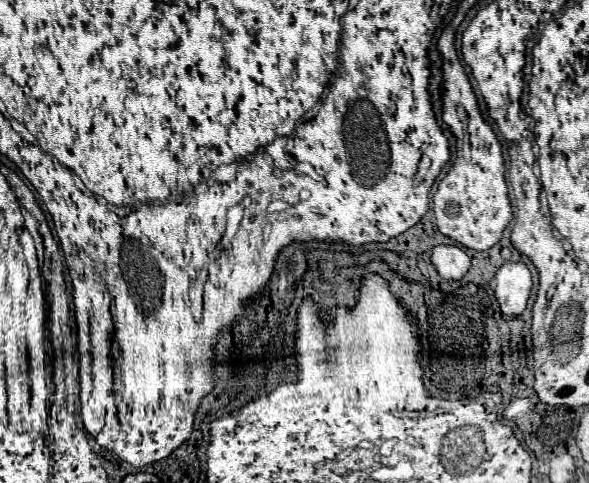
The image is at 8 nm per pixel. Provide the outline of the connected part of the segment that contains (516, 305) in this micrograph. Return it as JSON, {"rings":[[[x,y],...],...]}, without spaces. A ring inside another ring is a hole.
{"rings":[[[504,263],[496,273],[496,299],[506,319],[518,317],[526,309],[532,277],[524,263]]]}

